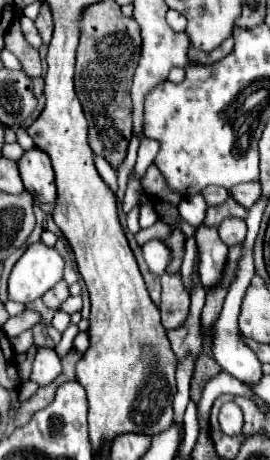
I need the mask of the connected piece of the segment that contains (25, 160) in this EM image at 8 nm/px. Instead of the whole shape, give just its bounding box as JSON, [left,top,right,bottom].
[19,148,57,204]

